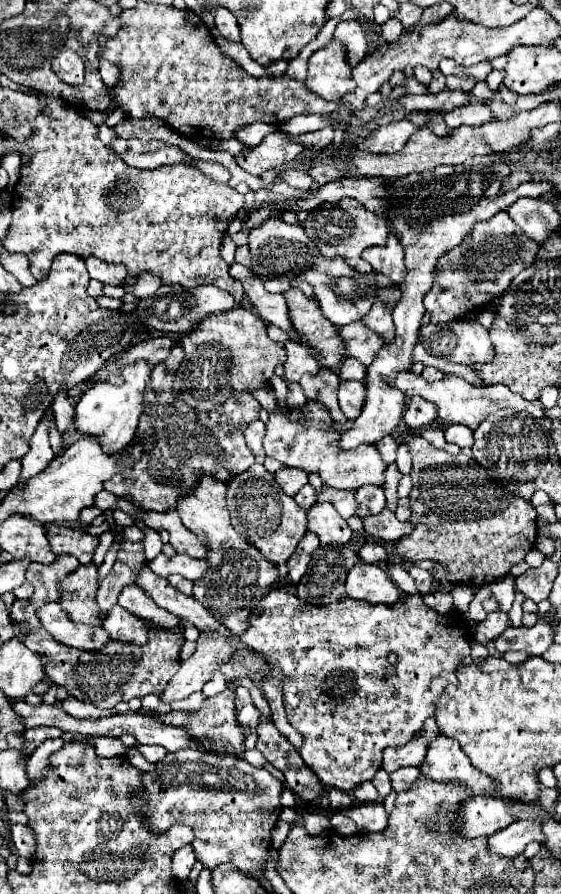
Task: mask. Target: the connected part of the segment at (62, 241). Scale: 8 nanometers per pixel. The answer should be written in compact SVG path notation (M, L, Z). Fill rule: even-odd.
M39 93L39 97L47 105L37 115L37 121L35 121L31 139L29 139L29 145L25 149L21 149L21 177L19 177L15 189L13 189L13 199L11 199L13 201L13 221L11 221L11 227L7 231L7 237L3 239L3 247L7 251L11 251L11 253L25 253L29 257L29 269L31 269L35 279L45 279L49 275L51 261L59 253L73 253L73 255L79 255L79 257L95 255L97 259L101 259L105 263L113 263L113 265L121 263L121 265L125 265L127 267L127 275L131 275L131 277L139 277L143 273L153 273L153 275L161 277L163 285L181 285L186 290L191 289L191 287L199 287L199 285L215 285L219 289L227 289L237 299L237 303L241 303L243 301L243 287L241 287L239 281L229 279L229 273L227 273L229 265L221 259L219 245L221 245L221 239L227 233L227 227L233 221L235 213L243 207L245 197L241 193L237 193L233 187L229 187L227 183L215 183L211 177L207 177L205 173L201 173L197 167L193 167L189 163L165 165L165 167L157 167L153 171L133 169L133 167L125 165L119 157L115 157L107 149L107 145L103 145L97 139L97 125L93 125L89 119L85 119L77 109L69 107L61 99L51 99L51 97L45 97L41 93Z

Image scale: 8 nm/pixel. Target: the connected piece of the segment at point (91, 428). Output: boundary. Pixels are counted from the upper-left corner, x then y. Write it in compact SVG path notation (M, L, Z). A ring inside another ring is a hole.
M137 361L121 369L121 377L123 377L121 385L115 385L109 381L93 383L83 393L81 401L75 407L75 427L85 435L101 437L103 451L107 453L121 451L125 445L129 445L135 439L137 421L139 421L139 415L143 413L145 389L151 383L151 371L153 371L153 365Z

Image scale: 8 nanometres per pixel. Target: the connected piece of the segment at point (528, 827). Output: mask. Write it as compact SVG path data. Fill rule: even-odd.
M515 821L509 827L493 833L489 837L489 851L495 855L517 857L523 853L529 841L543 841L541 825L537 821Z

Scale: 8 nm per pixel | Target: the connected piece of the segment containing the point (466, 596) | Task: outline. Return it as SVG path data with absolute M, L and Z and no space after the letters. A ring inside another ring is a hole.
M465 583L455 585L455 589L451 591L451 597L455 601L455 609L457 611L465 611L469 607L473 595L475 595L475 589L471 585L465 585Z

